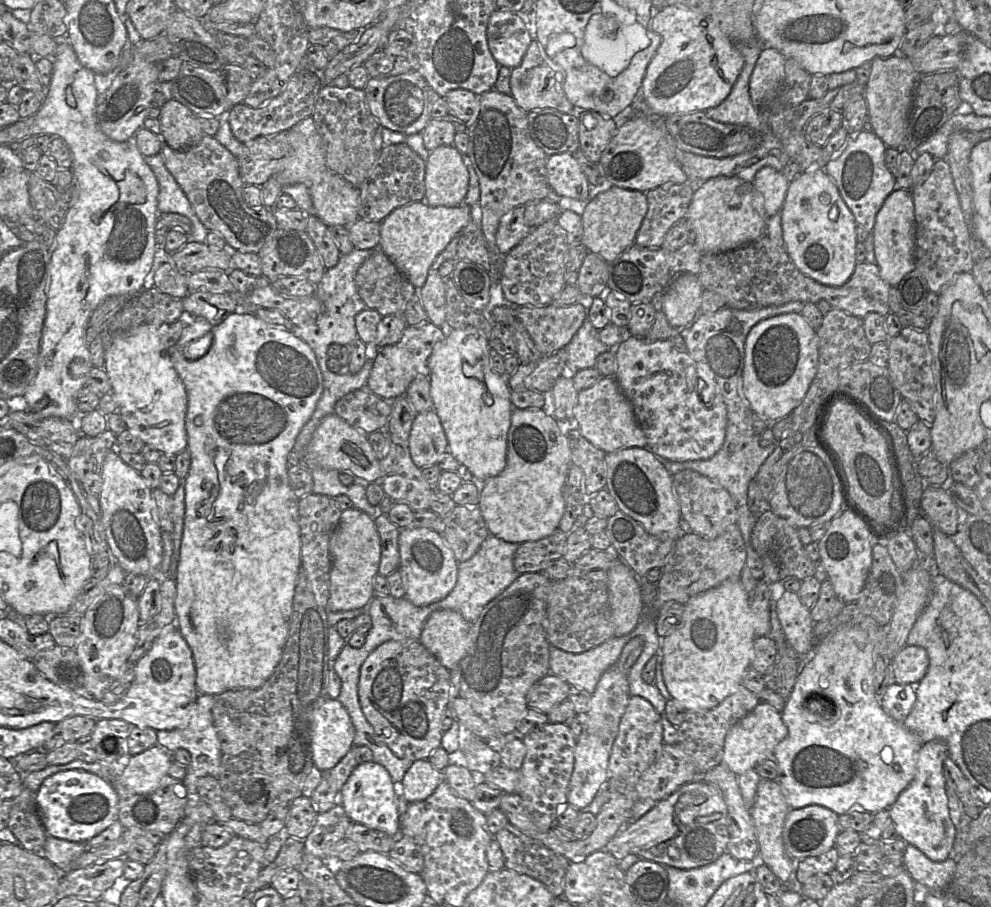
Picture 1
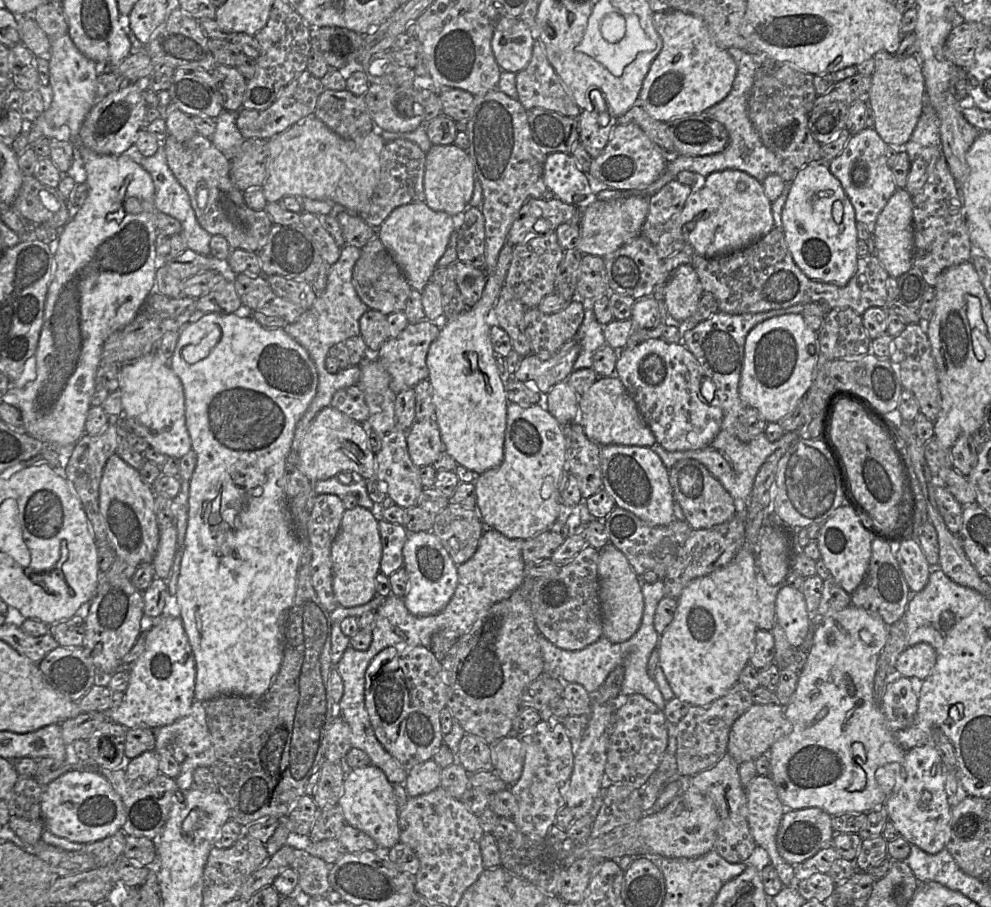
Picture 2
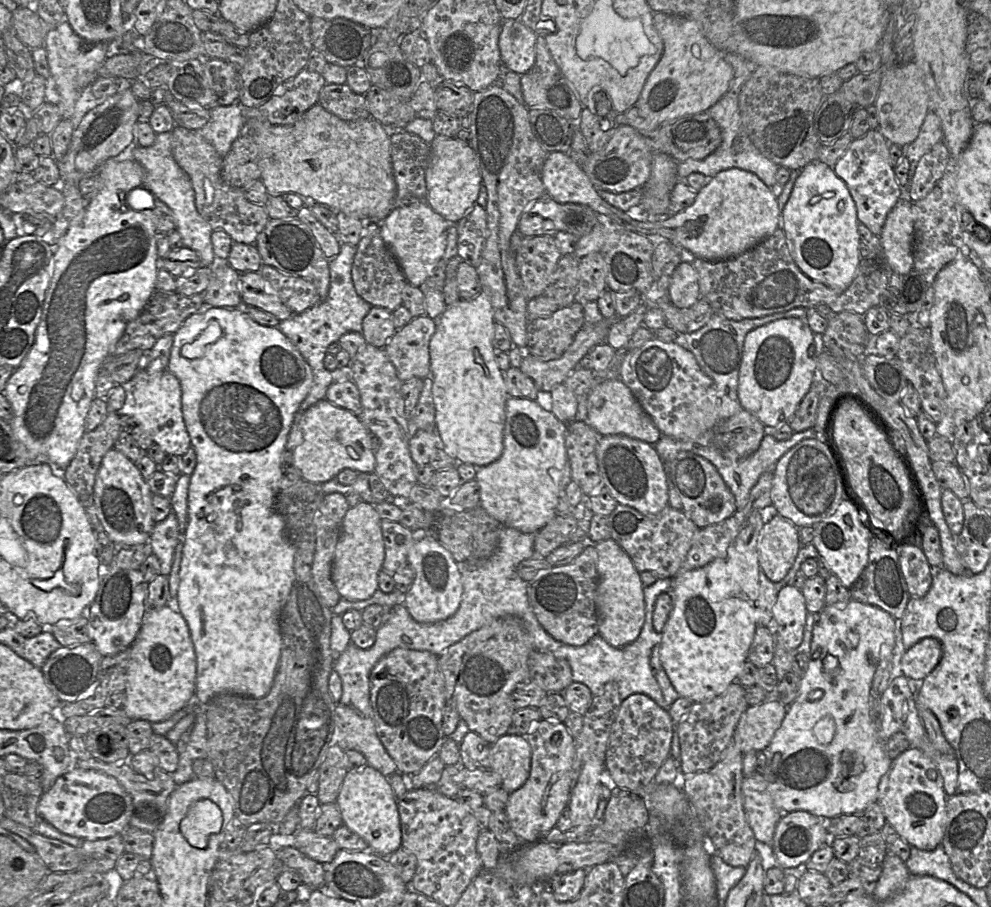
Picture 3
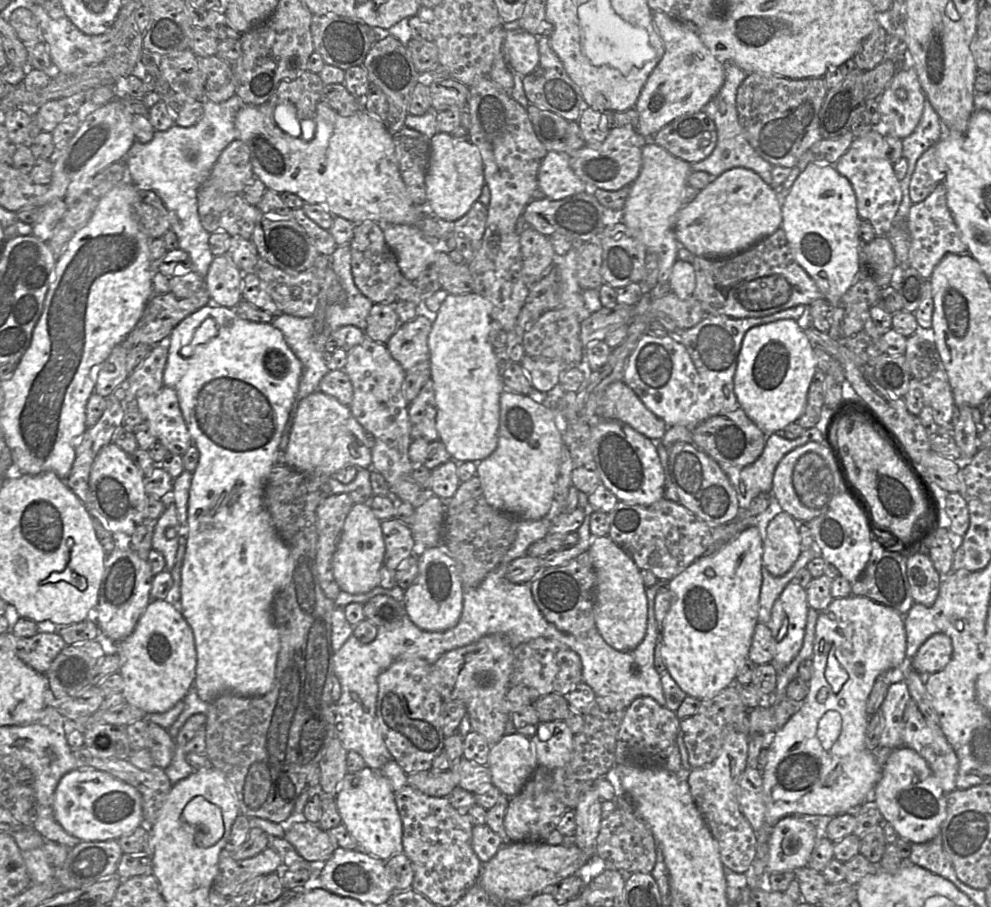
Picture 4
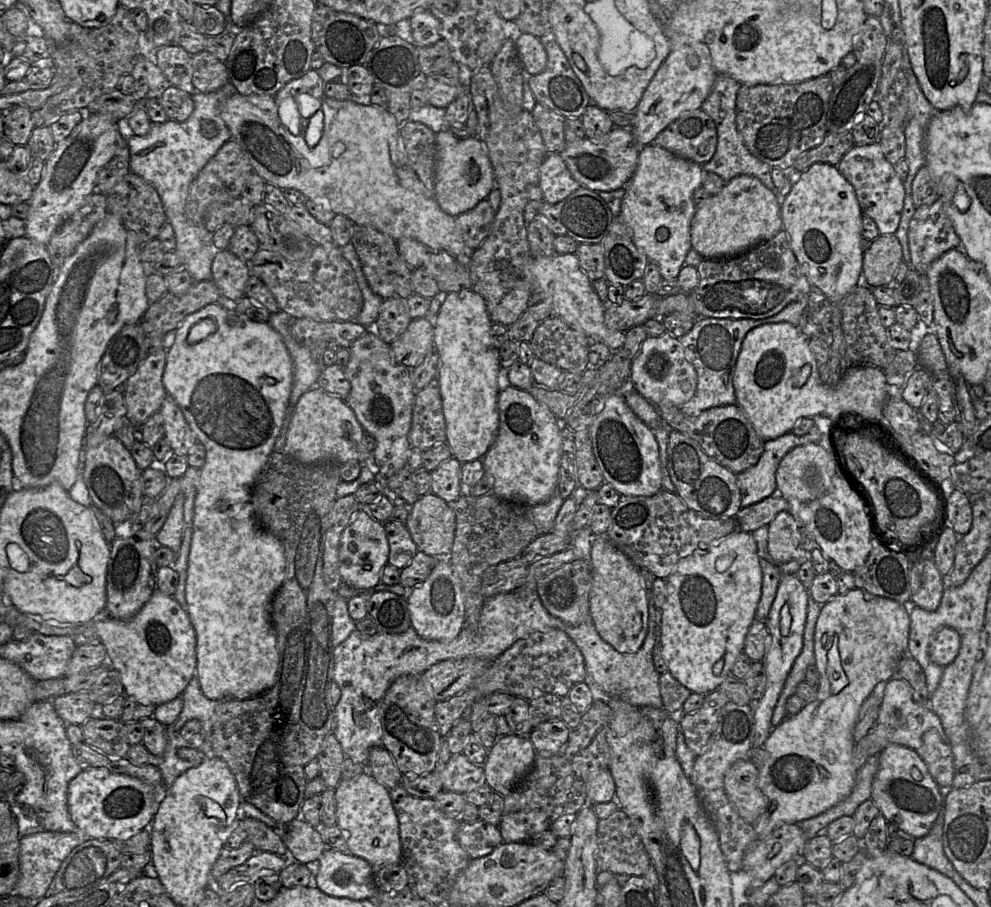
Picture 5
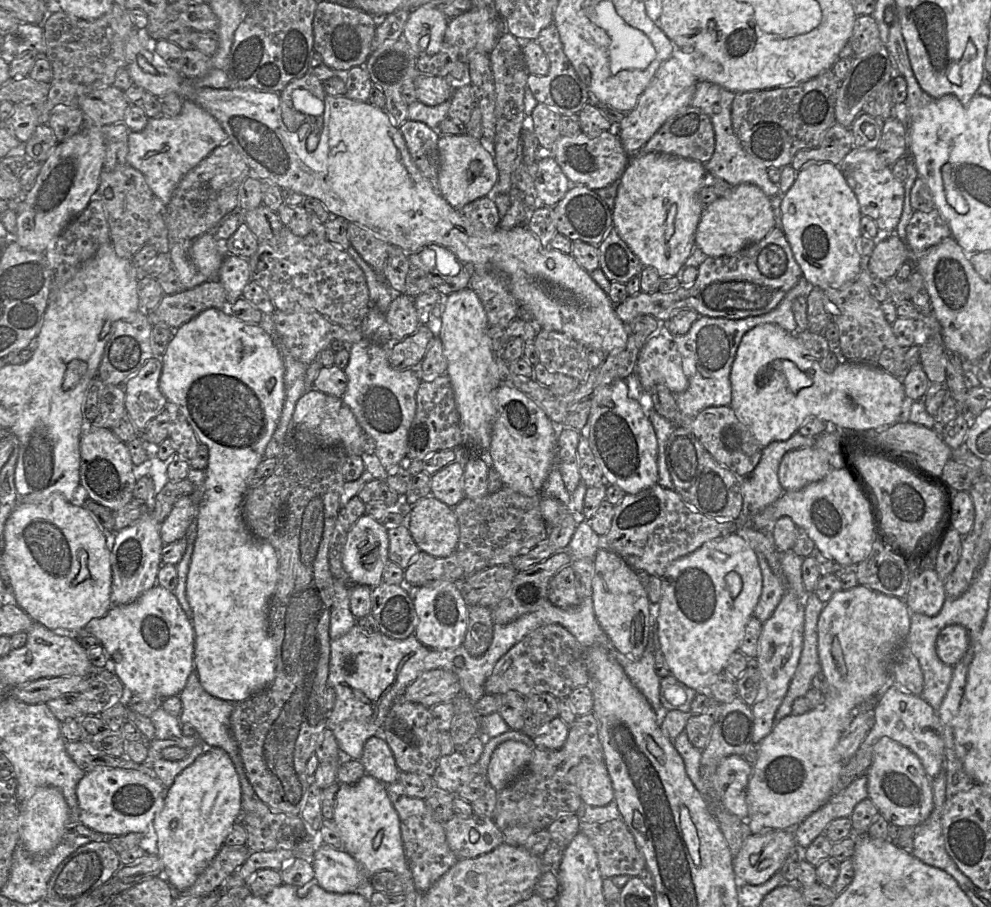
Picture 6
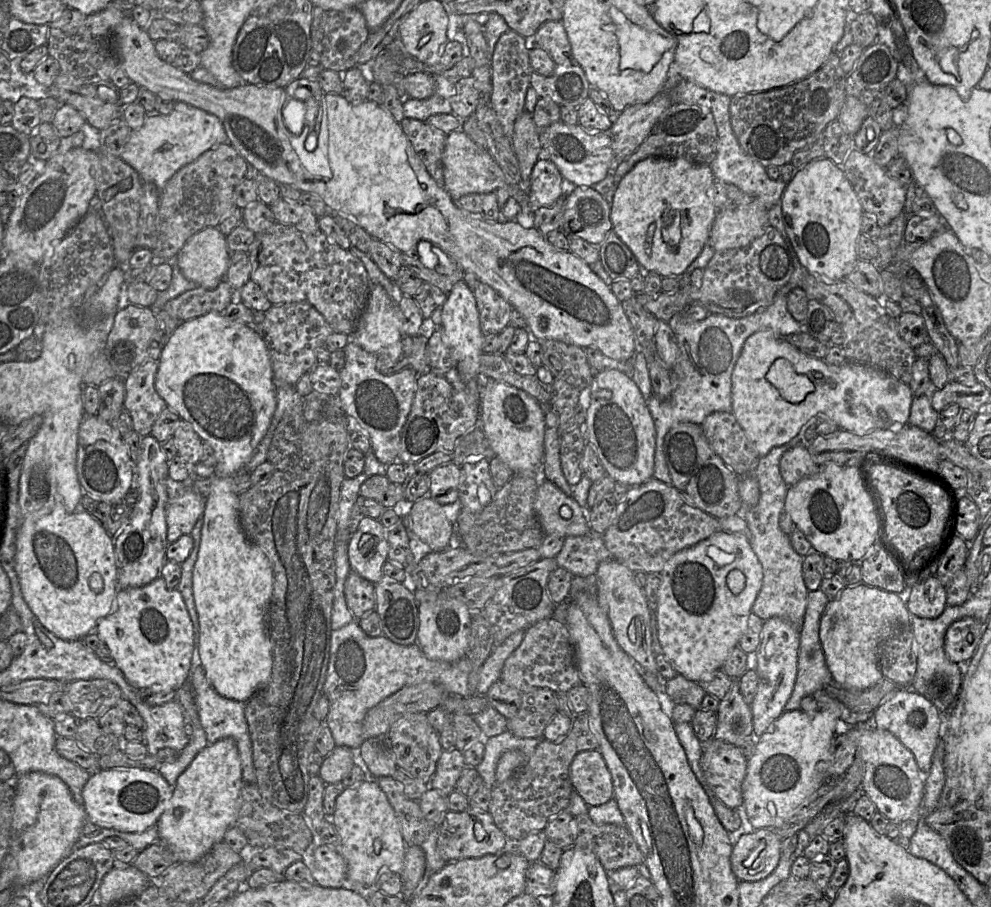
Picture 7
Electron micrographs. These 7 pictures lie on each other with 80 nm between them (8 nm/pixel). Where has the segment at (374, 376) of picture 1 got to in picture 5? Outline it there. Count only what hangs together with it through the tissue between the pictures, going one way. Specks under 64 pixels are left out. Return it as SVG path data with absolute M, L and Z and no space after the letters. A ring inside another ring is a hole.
M426 317L411 320L407 329L389 346L397 363L414 368L435 350L432 324Z

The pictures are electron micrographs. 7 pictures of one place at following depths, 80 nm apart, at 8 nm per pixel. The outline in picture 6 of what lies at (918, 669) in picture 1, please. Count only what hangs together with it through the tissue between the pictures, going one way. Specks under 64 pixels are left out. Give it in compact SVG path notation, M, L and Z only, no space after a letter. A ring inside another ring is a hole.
M959 624L944 627L936 639L936 653L940 660L955 666L966 654L970 640L967 629Z

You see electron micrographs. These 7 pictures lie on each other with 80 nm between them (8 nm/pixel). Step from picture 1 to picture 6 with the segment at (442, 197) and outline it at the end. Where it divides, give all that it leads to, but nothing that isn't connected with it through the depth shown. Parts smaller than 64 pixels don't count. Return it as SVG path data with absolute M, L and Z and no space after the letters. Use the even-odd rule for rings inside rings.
M442 134L438 140L439 174L438 191L456 210L481 198L494 198L494 186L498 181L498 169L489 146L470 135Z

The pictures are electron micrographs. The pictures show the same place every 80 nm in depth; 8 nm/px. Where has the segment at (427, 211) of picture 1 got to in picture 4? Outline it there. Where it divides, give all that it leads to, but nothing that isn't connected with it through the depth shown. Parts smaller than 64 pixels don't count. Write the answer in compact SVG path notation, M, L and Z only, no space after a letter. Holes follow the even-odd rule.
M383 225L384 238L394 252L402 275L415 281L432 264L438 248L422 232L410 225Z

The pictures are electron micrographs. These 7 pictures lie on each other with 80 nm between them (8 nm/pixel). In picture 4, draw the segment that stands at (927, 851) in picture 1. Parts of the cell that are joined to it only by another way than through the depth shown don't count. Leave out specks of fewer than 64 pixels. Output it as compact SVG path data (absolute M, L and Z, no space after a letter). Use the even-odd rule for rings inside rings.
M892 749L870 799L877 804L884 822L891 824L898 836L911 844L930 841L942 830L946 817L946 793L926 760L914 749Z

